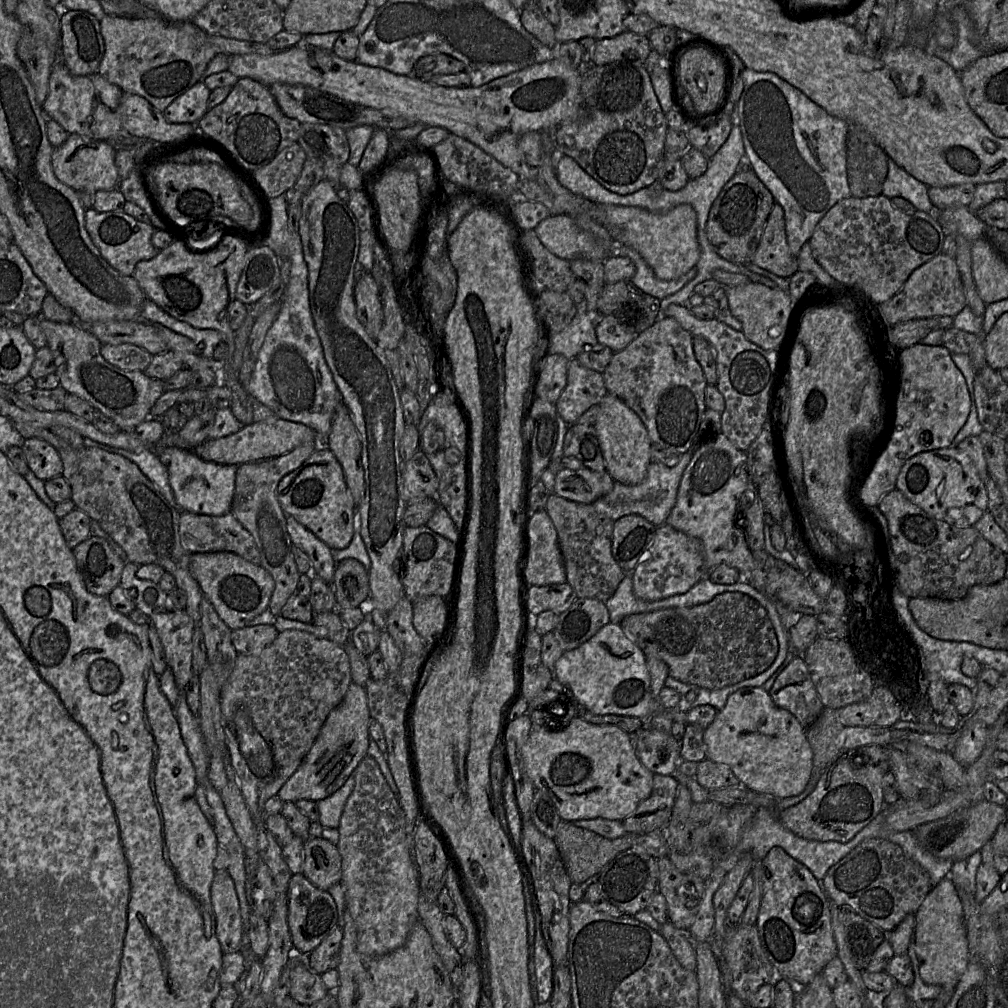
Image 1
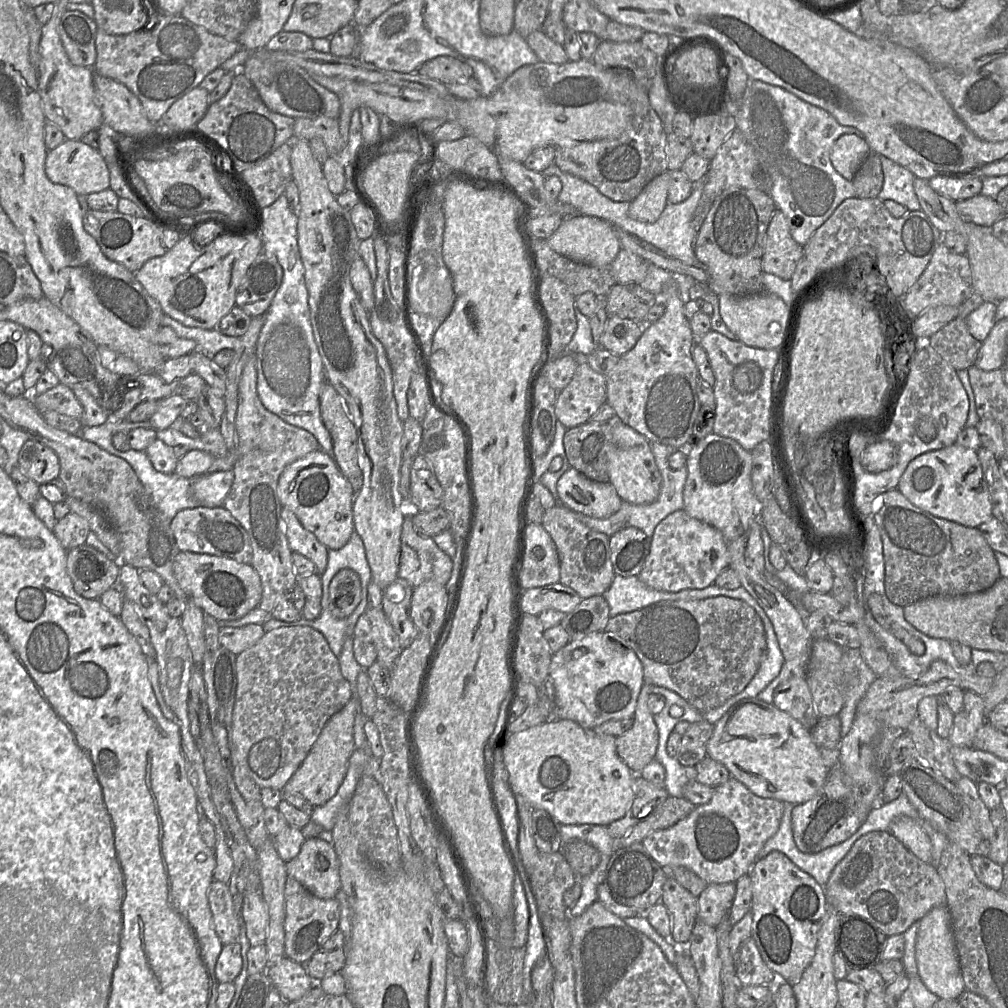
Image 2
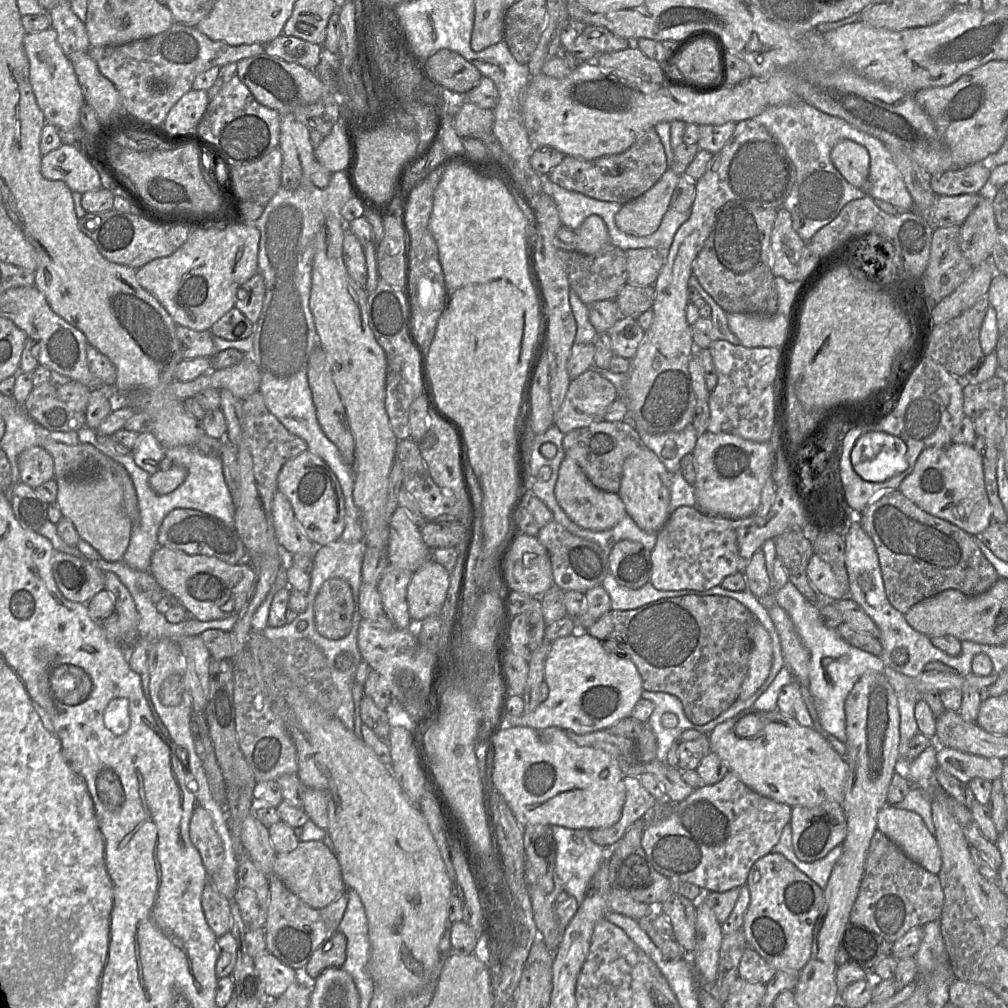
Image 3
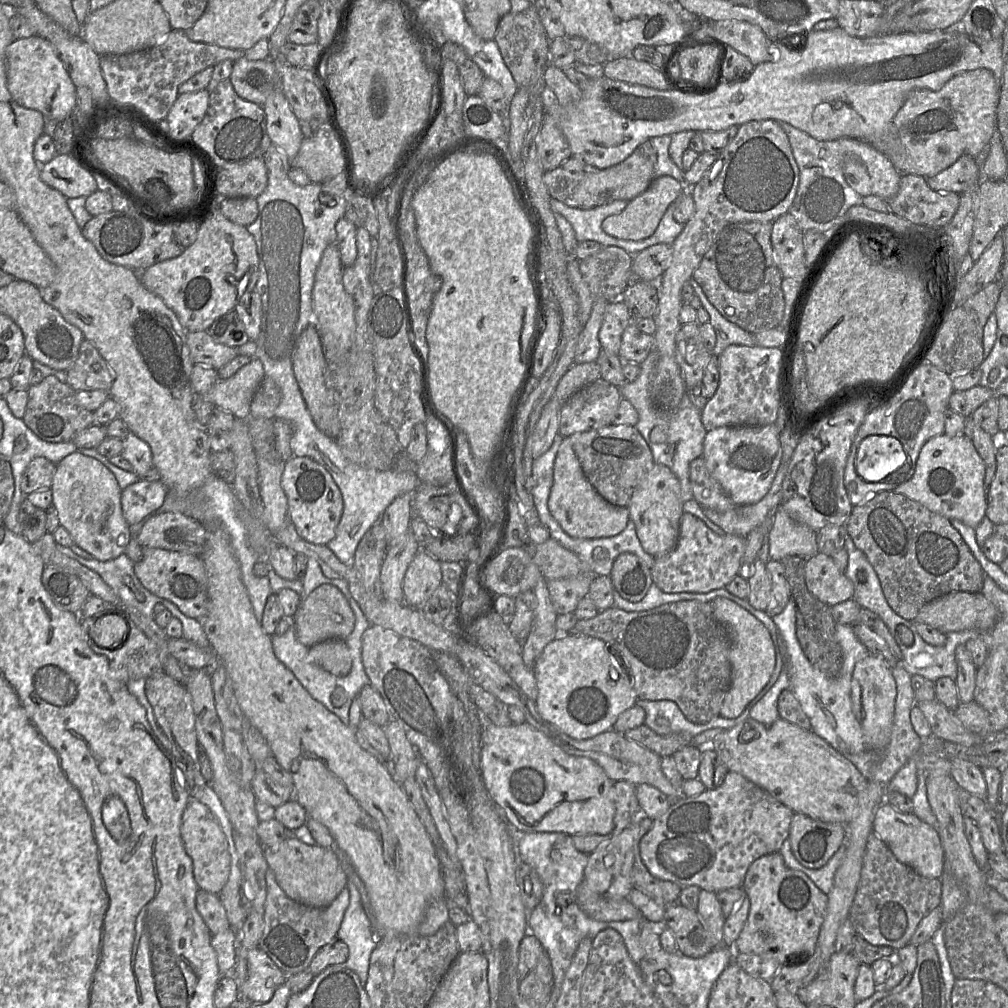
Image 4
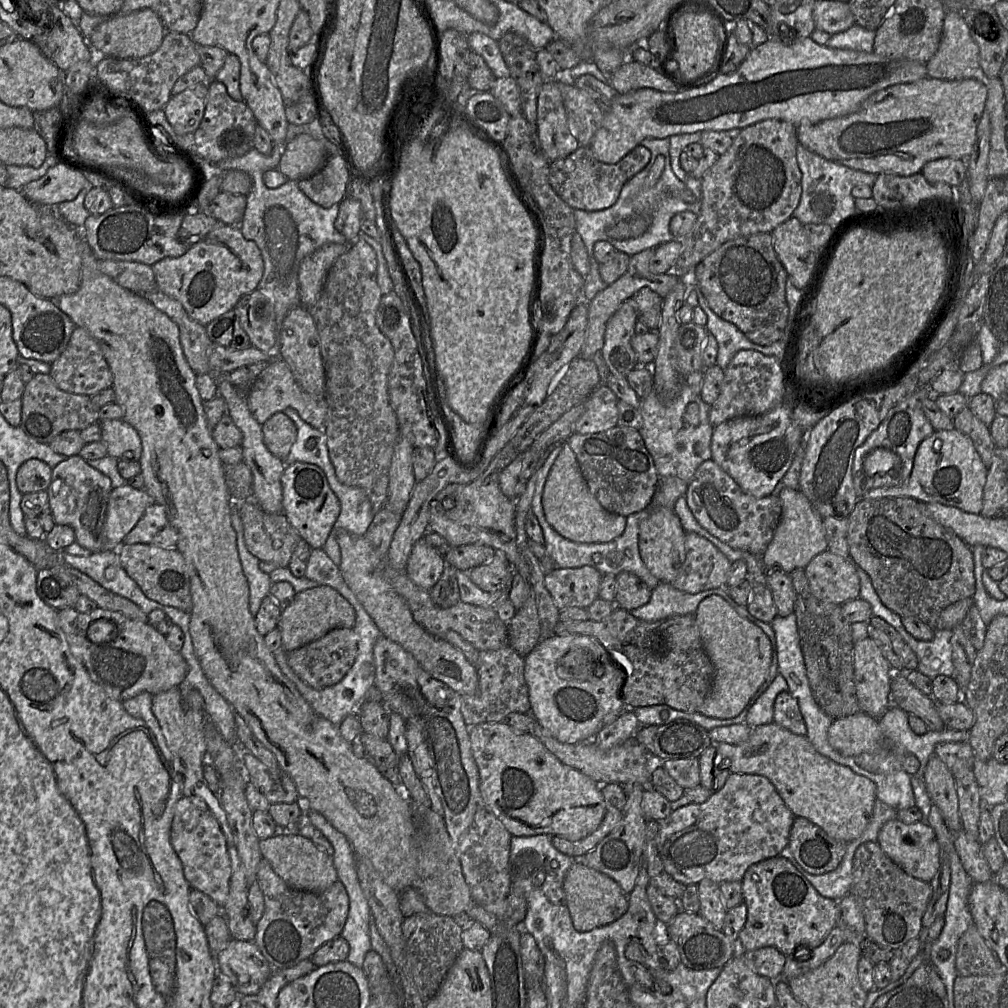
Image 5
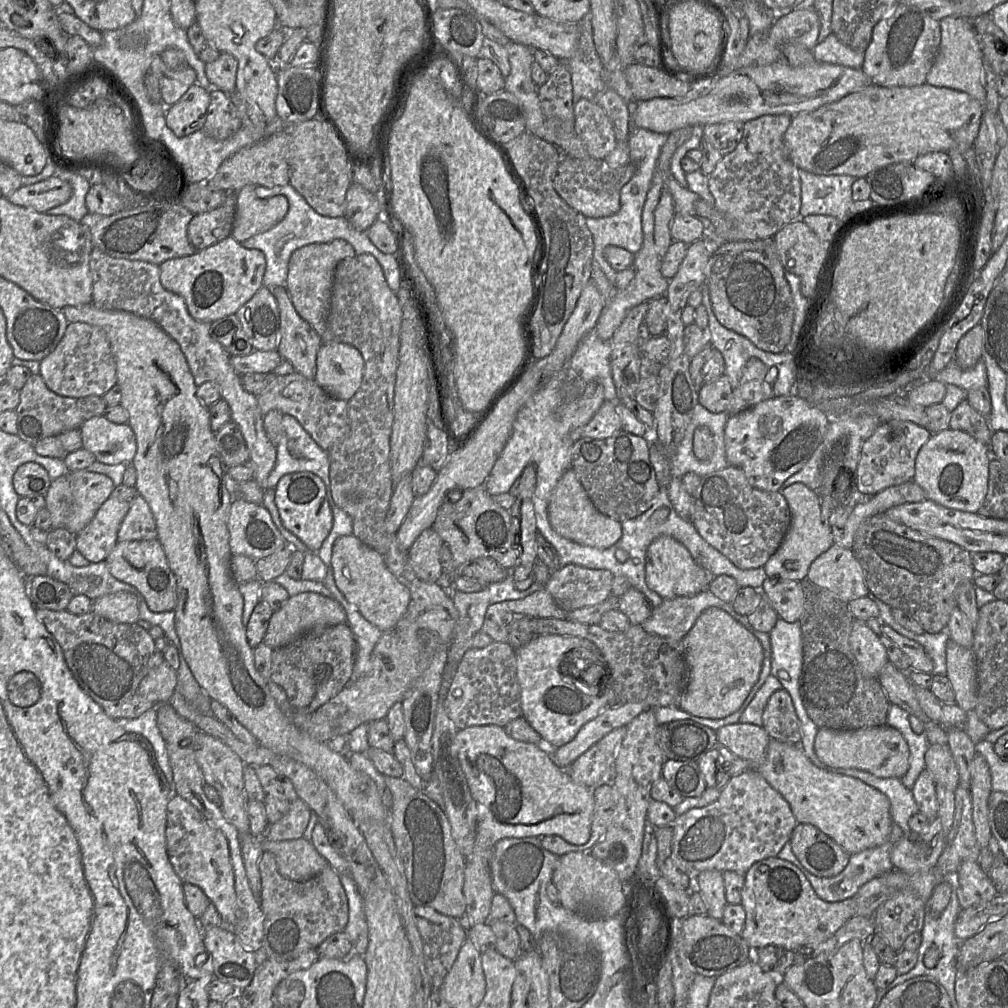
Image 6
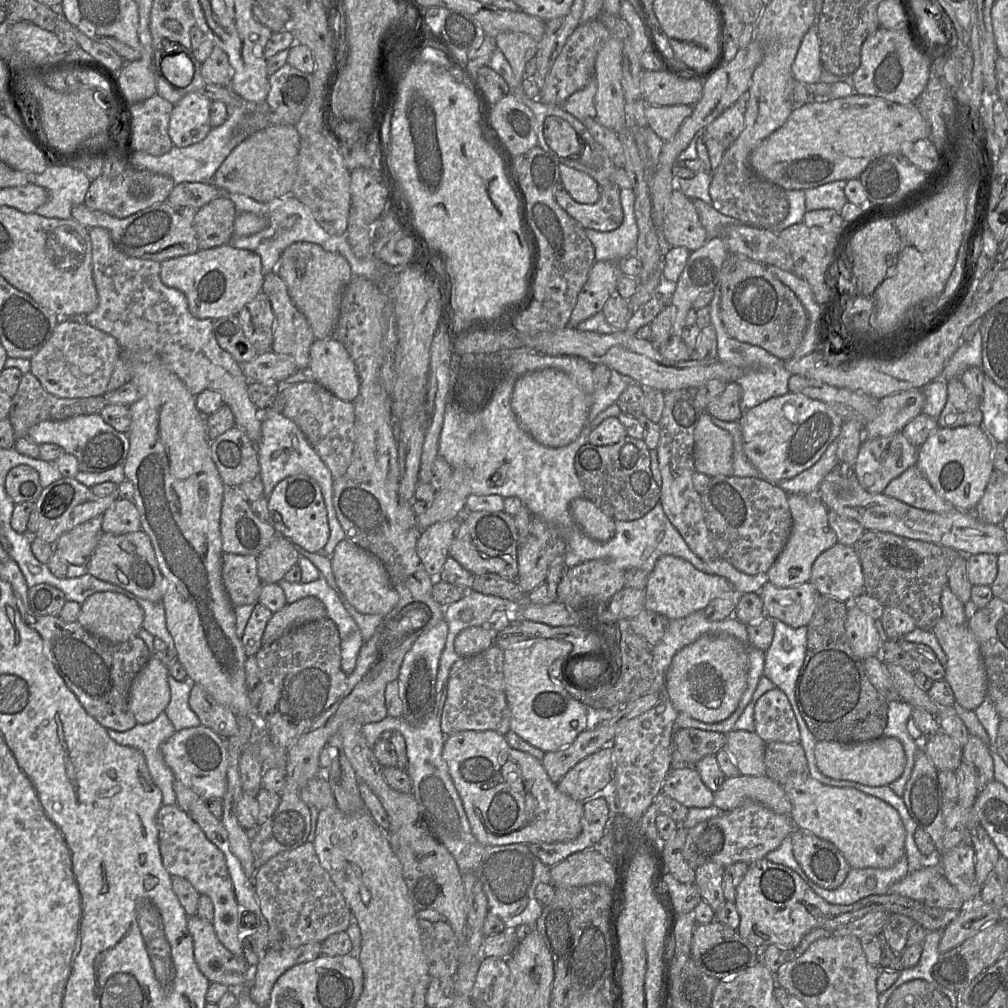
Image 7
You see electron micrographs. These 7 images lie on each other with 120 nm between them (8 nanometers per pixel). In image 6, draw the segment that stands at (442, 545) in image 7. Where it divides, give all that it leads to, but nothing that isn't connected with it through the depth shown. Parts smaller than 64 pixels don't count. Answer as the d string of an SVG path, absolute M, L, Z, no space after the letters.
M431 527L424 530L408 551L408 559L416 576L430 583L436 583L443 568L440 549L444 541Z

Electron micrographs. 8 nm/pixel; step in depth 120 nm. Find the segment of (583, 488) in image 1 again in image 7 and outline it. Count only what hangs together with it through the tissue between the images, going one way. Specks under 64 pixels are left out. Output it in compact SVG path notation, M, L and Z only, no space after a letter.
M586 497L571 501L570 512L580 529L591 539L609 541L615 534L615 520Z

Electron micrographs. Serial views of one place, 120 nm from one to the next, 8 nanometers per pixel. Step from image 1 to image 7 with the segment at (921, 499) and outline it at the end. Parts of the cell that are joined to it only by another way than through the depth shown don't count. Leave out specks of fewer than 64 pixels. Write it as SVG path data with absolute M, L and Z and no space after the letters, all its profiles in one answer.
M982 425L938 427L918 448L916 465L940 496L959 510L974 512L994 470L994 446L995 441Z

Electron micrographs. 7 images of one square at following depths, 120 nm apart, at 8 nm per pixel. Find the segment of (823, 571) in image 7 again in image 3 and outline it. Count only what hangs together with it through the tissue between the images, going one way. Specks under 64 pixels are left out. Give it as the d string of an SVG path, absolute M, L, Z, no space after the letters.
M817 554L810 558L807 575L811 584L826 601L837 601L847 596L835 577L832 565Z

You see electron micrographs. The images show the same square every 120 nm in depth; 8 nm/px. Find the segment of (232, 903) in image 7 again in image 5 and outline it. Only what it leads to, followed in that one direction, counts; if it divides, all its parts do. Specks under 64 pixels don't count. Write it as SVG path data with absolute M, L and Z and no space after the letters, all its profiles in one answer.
M180 797L174 806L170 839L191 889L201 891L220 908L224 907L229 894L231 860L226 838L213 814L207 809L195 806L189 798Z

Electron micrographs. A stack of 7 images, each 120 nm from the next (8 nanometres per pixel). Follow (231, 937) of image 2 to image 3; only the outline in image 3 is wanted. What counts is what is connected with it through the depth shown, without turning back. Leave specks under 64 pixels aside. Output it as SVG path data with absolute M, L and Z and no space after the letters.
M210 879L203 888L201 905L206 922L217 937L230 932L230 901L217 891Z

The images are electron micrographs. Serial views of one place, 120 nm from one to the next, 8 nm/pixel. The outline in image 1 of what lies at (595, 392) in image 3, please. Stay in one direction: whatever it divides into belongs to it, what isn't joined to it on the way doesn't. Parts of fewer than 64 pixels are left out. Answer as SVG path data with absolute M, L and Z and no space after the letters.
M575 358L569 359L567 384L555 403L556 412L567 424L576 424L579 417L607 393L602 373L582 366Z

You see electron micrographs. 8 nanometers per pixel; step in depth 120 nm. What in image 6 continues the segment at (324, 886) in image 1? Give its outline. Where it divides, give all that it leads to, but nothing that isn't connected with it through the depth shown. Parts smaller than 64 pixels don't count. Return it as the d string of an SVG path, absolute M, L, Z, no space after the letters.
M304 837L295 840L261 841L263 851L271 852L279 873L293 881L306 881L318 875L329 863L311 841Z

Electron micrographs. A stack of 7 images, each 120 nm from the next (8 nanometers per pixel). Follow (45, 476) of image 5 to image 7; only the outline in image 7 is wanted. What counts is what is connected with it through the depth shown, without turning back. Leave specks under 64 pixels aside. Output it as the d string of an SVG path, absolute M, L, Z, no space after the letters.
M26 464L17 465L9 470L5 478L5 490L15 504L36 502L43 487L38 472Z

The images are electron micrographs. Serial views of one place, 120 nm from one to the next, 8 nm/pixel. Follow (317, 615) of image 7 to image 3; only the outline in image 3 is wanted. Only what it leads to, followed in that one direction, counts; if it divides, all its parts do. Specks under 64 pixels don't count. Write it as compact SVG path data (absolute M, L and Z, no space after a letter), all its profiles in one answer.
M332 578L323 583L314 603L314 622L317 632L325 638L339 640L352 626L354 599L349 584Z

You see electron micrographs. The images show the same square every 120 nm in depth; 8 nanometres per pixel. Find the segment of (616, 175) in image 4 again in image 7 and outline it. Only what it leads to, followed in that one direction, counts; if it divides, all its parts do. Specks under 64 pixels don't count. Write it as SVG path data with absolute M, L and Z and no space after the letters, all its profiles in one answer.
M611 179L598 183L600 197L594 204L576 202L560 181L554 187L554 197L558 205L584 229L609 232L618 228L623 220L621 189Z

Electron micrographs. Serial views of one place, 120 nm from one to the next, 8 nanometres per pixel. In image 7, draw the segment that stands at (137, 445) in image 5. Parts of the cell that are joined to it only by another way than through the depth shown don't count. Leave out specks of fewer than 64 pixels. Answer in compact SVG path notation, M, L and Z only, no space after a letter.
M100 413L41 421L29 429L26 438L37 445L53 443L60 446L65 453L77 458L81 472L103 472L123 464L130 450L128 433L116 430L104 421Z

